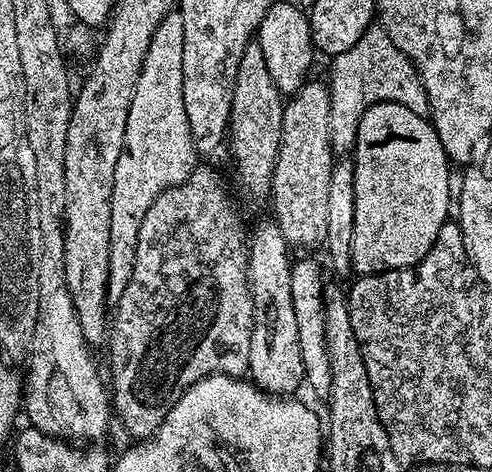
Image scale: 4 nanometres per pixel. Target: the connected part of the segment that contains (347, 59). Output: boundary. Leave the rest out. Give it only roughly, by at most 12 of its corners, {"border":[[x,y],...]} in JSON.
{"border":[[378,25],[334,56],[331,150],[355,150],[378,103],[426,116],[417,69]]}

